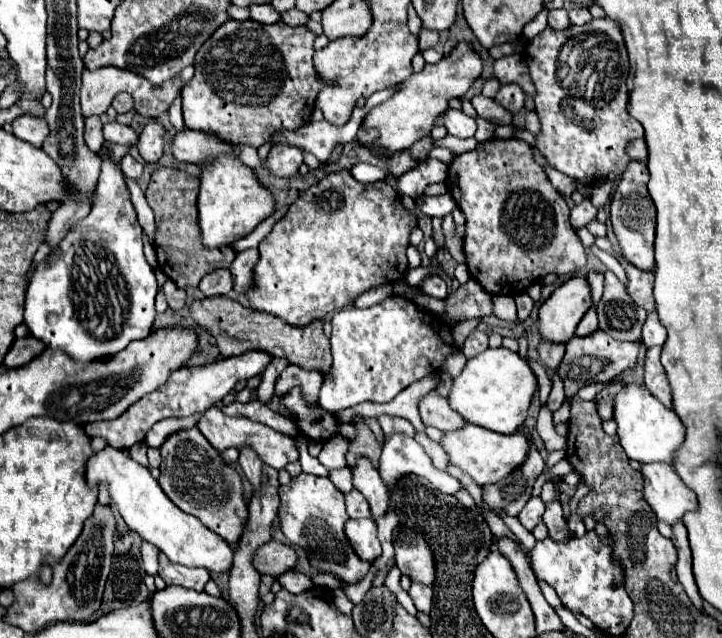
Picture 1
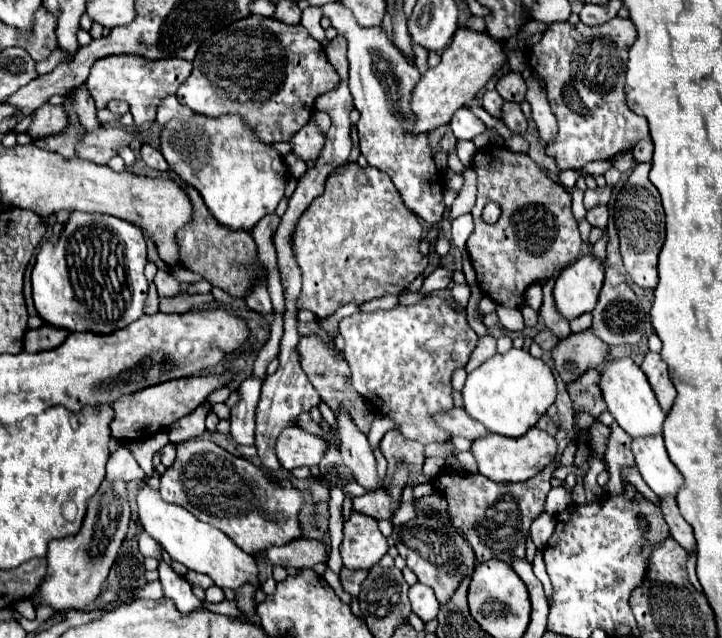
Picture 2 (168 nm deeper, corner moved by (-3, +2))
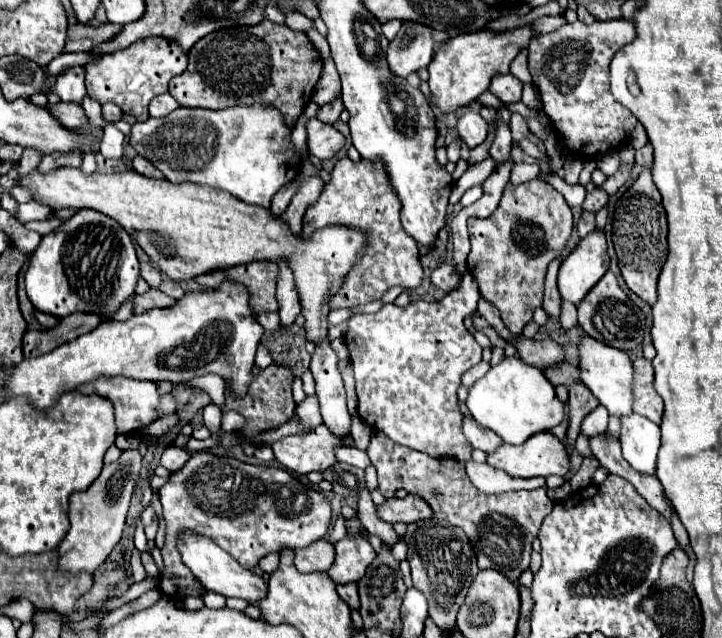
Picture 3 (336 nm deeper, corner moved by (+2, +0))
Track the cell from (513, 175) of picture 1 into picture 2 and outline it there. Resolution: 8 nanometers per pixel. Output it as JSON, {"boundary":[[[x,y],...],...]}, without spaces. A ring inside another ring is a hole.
{"boundary":[[[489,144],[483,150],[477,150],[473,158],[473,168],[477,172],[477,202],[471,210],[475,230],[467,240],[467,248],[477,274],[477,284],[495,304],[521,308],[525,302],[525,290],[531,284],[553,278],[553,274],[557,276],[579,256],[581,236],[577,230],[577,220],[571,212],[571,194],[561,184],[553,182],[527,154],[515,154],[503,146]],[[487,202],[497,202],[503,210],[497,224],[485,224],[481,218]]]}

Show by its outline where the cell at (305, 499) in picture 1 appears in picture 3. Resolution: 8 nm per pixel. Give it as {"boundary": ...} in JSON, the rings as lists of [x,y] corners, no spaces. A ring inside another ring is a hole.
{"boundary":[[[350,582],[350,584],[336,584],[336,590],[338,590],[338,594],[342,596],[342,600],[350,608],[358,608],[358,590],[356,590],[354,582]]]}

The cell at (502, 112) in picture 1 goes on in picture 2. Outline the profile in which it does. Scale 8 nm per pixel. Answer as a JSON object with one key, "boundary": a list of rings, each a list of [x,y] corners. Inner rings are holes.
{"boundary":[[[515,102],[503,104],[503,122],[507,124],[509,130],[513,130],[517,134],[525,134],[525,130],[527,130],[527,118],[523,116],[519,104],[515,104]]]}

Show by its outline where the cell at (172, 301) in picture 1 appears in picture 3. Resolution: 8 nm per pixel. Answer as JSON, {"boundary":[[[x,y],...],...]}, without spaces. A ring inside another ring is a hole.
{"boundary":[[[142,264],[140,276],[150,284],[150,288],[160,288],[162,274],[160,274],[160,270],[158,270],[158,268],[154,268],[154,266],[150,266],[150,264]]]}

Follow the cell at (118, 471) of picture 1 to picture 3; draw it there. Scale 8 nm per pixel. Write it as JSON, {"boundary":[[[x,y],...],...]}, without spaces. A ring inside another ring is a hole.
{"boundary":[[[182,530],[178,534],[178,552],[182,562],[192,570],[192,574],[202,582],[206,590],[212,590],[226,598],[228,596],[242,598],[248,602],[260,602],[268,594],[266,582],[248,568],[244,568],[238,560],[234,560],[226,550],[222,550],[216,542],[212,542],[212,538],[206,538],[202,534],[192,534],[190,530]]]}

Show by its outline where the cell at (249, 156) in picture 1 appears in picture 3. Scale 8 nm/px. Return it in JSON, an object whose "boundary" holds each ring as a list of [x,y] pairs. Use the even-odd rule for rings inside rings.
{"boundary":[[[160,94],[150,102],[150,116],[154,118],[164,118],[168,116],[172,110],[178,108],[178,102],[170,96],[170,94]]]}

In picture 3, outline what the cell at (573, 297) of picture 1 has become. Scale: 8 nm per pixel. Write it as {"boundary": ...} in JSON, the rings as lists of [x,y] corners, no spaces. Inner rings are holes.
{"boundary":[[[602,230],[590,232],[580,244],[564,258],[558,272],[558,290],[562,300],[580,304],[582,298],[598,284],[608,270],[606,238]]]}

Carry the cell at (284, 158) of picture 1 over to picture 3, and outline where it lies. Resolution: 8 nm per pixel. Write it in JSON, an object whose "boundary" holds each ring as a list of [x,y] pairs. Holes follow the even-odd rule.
{"boundary":[[[308,118],[306,134],[308,134],[308,142],[306,142],[308,154],[320,160],[332,158],[344,146],[344,136],[334,126],[322,124],[316,118]]]}

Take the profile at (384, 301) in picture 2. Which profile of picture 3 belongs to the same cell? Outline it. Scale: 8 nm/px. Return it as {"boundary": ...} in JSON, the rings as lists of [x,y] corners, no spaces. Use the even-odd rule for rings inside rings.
{"boundary":[[[348,308],[330,310],[330,314],[328,314],[328,322],[330,322],[330,326],[336,326],[336,324],[342,324],[342,322],[346,322],[350,316],[352,316],[352,310],[348,310]]]}

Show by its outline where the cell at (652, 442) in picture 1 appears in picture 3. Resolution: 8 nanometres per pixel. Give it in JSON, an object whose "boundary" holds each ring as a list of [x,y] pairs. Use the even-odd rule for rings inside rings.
{"boundary":[[[588,336],[582,338],[582,342],[580,342],[580,378],[590,388],[590,392],[598,398],[598,402],[608,410],[610,416],[624,418],[634,412],[632,410],[634,366],[632,366],[632,360],[628,358],[626,352],[606,346],[602,342],[594,342]]]}

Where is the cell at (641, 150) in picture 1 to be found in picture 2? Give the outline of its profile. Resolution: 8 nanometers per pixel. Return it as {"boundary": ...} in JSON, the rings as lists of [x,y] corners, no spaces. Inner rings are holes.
{"boundary":[[[649,138],[637,142],[635,148],[633,148],[633,156],[635,156],[637,162],[651,162],[651,158],[653,158],[653,142]]]}

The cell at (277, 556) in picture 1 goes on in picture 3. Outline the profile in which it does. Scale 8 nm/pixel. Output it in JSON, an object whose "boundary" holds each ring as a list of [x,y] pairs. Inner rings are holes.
{"boundary":[[[316,540],[306,548],[294,550],[294,564],[300,572],[322,572],[334,562],[334,546],[324,540]]]}

